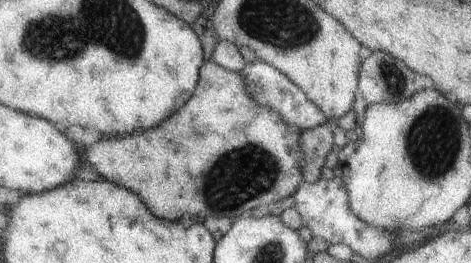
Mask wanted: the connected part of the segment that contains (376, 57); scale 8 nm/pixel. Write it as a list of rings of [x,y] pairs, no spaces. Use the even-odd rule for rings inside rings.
[[[384,51],[363,54],[358,73],[358,91],[366,105],[397,103],[415,93],[413,71],[403,61]]]

